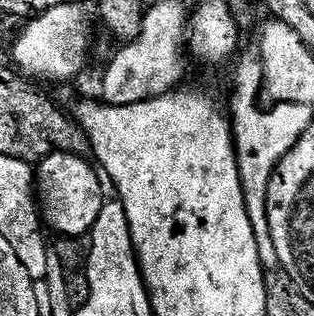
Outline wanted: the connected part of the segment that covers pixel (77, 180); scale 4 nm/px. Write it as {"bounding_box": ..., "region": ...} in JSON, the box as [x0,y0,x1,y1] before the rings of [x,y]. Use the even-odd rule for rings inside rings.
{"bounding_box":[36,151,104,238],"region":[[[67,151],[43,157],[36,165],[36,194],[43,222],[62,233],[63,238],[87,236],[104,204],[103,178],[99,170],[93,164],[90,166],[86,159],[85,156]]]}

